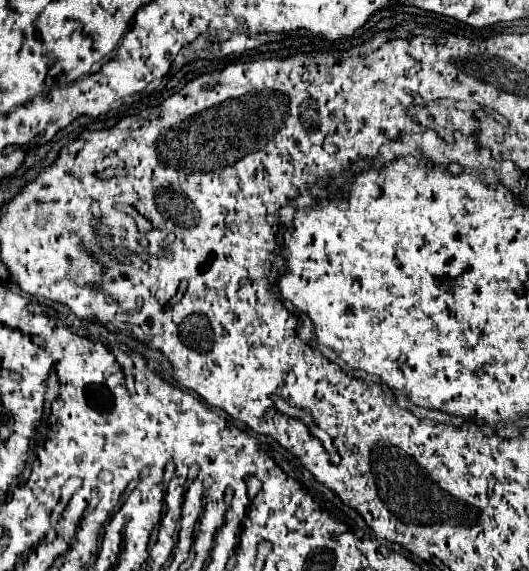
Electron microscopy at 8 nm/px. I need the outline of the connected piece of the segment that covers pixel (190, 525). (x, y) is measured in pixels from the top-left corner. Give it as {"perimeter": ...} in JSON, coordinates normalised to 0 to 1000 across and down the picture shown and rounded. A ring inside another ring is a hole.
{"perimeter":[[[371,839],[352,856],[344,884],[338,944],[333,954],[342,963],[359,965],[367,923],[384,895],[382,874],[386,870],[386,860],[384,846],[376,839]],[[346,953],[355,953],[357,960],[348,961]]]}

